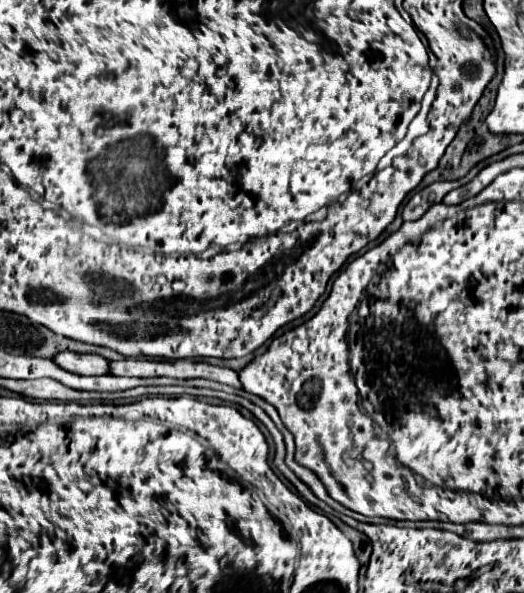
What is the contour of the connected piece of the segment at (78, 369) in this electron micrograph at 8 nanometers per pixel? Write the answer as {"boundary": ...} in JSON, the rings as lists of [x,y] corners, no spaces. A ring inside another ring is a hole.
{"boundary":[[[59,352],[53,356],[55,364],[67,372],[75,372],[79,376],[101,376],[109,370],[109,360],[103,360],[97,354],[75,354],[75,352]]]}

